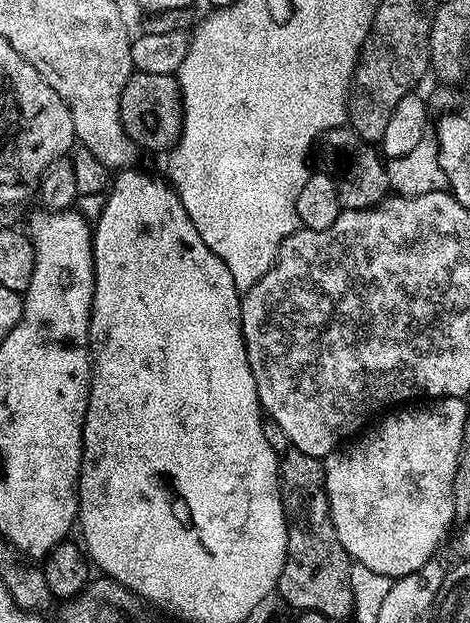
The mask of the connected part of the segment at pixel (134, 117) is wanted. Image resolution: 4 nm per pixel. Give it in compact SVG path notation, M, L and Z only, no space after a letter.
M135 72L125 84L119 101L119 119L136 147L167 152L179 141L183 130L183 96L175 74L153 76Z

